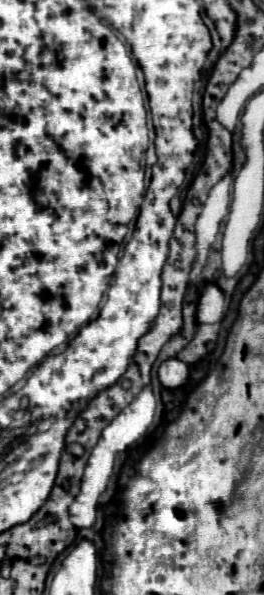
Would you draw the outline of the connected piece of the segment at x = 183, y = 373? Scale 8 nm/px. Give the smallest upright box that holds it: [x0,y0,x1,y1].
[159,358,189,388]

